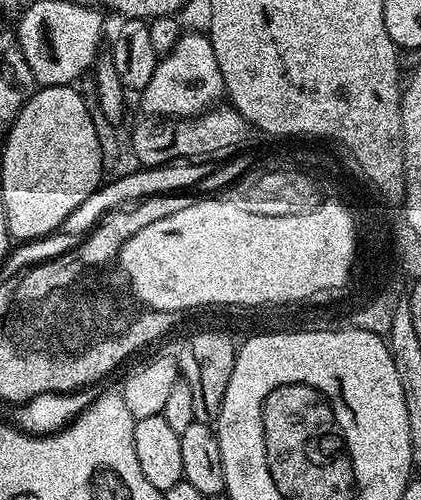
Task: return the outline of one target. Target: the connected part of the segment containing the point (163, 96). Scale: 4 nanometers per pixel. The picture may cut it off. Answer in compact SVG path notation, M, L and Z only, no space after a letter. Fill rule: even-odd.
M184 32L176 46L160 56L153 71L153 79L141 90L144 114L159 119L198 117L206 113L224 96L221 67L217 67L217 55L213 55L213 43L206 32Z

